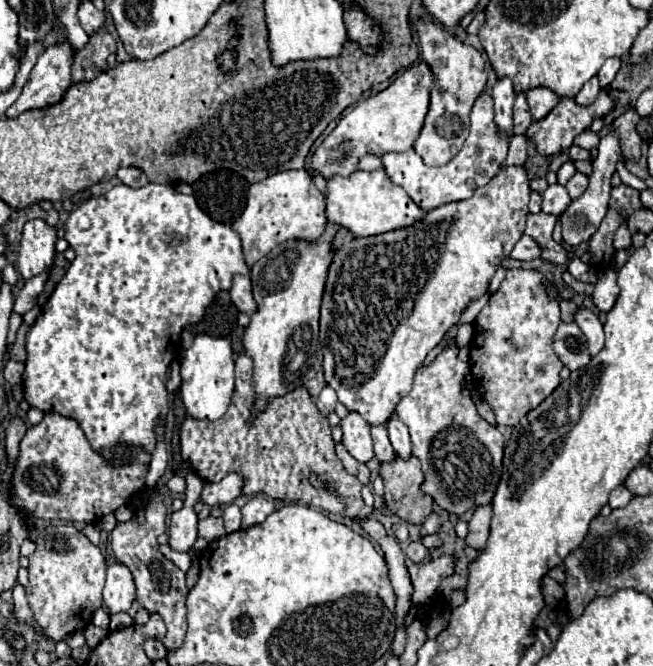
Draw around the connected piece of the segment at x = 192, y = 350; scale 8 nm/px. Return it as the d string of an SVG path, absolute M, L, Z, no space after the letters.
M206 334L196 336L194 344L181 352L180 376L180 396L186 416L194 420L218 420L228 410L234 392L234 360L230 342Z

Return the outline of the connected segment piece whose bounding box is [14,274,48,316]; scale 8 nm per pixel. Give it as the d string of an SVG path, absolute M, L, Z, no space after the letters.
M48 274L34 276L32 280L28 280L28 282L22 286L22 290L20 290L20 294L16 296L16 302L14 302L14 312L16 312L16 314L24 316L28 310L34 308L38 294L42 292L42 286L44 286L44 282L46 282L46 276L48 276Z

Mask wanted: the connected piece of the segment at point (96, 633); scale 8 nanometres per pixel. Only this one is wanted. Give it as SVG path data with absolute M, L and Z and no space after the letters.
M88 626L88 628L86 628L86 632L84 632L84 636L86 636L86 644L88 644L90 648L96 648L96 646L102 642L102 638L104 638L106 634L108 634L108 632L106 632L104 628Z

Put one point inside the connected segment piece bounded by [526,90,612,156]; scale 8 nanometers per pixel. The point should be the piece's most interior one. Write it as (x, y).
(555, 132)

